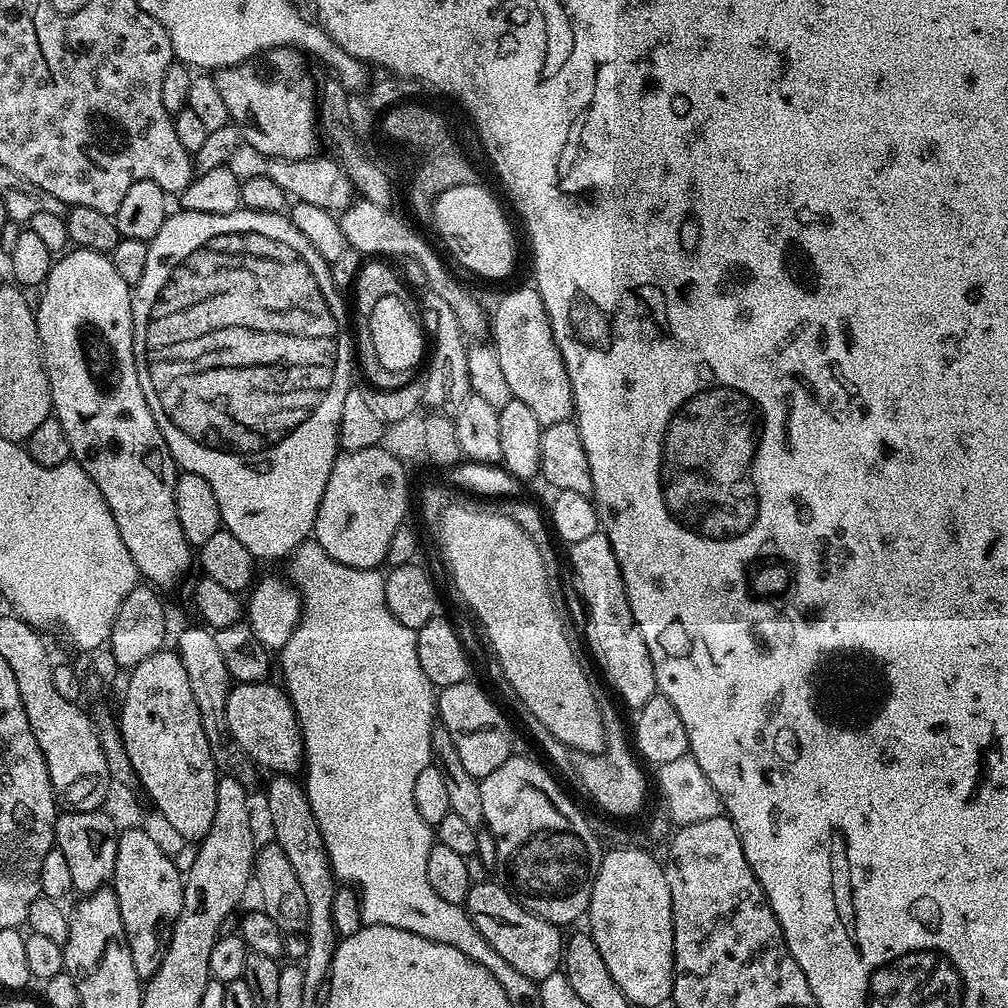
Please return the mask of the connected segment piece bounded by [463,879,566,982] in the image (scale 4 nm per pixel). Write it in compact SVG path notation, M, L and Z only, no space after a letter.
M491 879L481 884L473 884L465 898L463 907L466 909L474 926L514 966L514 970L526 974L526 978L537 982L550 978L550 974L561 971L564 963L564 945L566 936L557 925L542 919L538 914L526 910L516 901L515 896L508 891L503 883L493 882Z

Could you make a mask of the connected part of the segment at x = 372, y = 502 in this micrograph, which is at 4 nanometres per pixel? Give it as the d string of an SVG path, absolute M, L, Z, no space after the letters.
M377 446L353 452L341 451L330 470L330 482L326 482L326 490L322 494L322 502L318 506L314 539L338 562L355 568L379 569L388 558L390 538L394 538L394 530L405 523L404 515L408 512L408 476L404 473L405 465L394 454Z

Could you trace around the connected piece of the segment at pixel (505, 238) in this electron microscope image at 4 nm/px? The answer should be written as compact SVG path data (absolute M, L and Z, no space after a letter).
M483 183L463 184L454 186L446 190L432 204L430 219L436 223L436 232L440 235L440 240L452 251L452 260L461 264L467 270L472 270L474 274L485 280L500 280L503 276L508 276L512 272L512 267L516 264L516 244L512 241L512 228L508 225L508 220L504 217L504 212L500 209L500 204L482 186Z

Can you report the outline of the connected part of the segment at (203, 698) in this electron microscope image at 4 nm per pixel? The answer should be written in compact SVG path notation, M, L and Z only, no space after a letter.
M199 627L182 629L174 644L174 650L182 658L182 666L186 666L190 690L194 693L194 702L198 702L202 730L206 730L212 756L216 761L224 762L231 758L232 752L234 753L234 745L228 735L228 723L224 720L224 703L234 681L226 670L226 662L222 662L222 654L218 654L215 635L207 627Z

